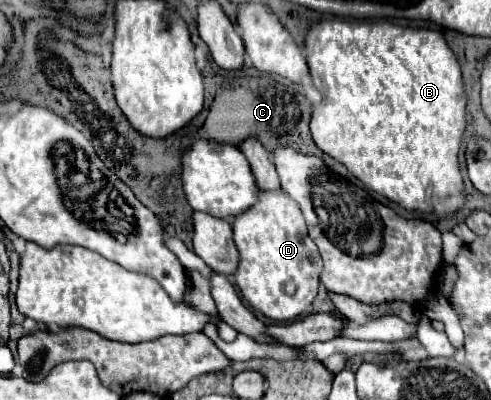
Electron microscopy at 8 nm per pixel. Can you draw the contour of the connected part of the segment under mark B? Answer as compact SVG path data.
M319 19L307 27L305 33L305 55L309 63L309 77L317 91L321 93L321 103L313 105L309 129L313 135L313 141L317 147L325 153L329 153L333 159L343 163L357 179L361 179L369 189L381 193L383 197L399 203L403 209L419 209L419 211L435 211L437 215L451 215L455 209L459 209L465 203L463 193L463 179L459 173L457 163L457 151L461 143L461 133L465 129L465 89L461 81L461 69L453 55L453 51L447 47L443 35L435 29L425 27L401 27L393 25L391 21L347 21L347 19Z

